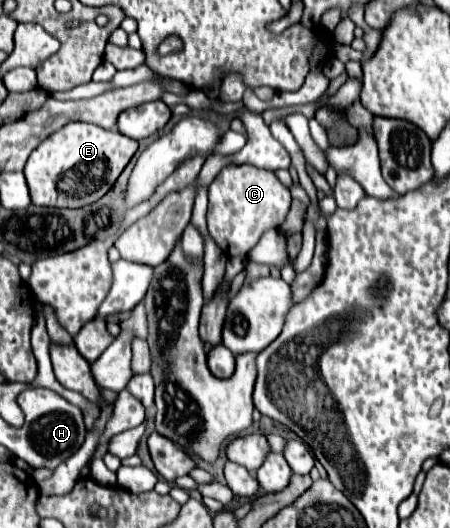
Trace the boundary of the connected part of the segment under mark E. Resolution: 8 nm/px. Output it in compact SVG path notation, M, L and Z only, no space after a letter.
M69 123L47 137L27 159L23 169L31 203L43 207L85 207L99 201L117 181L133 153L137 141L119 131L99 129L89 123Z

